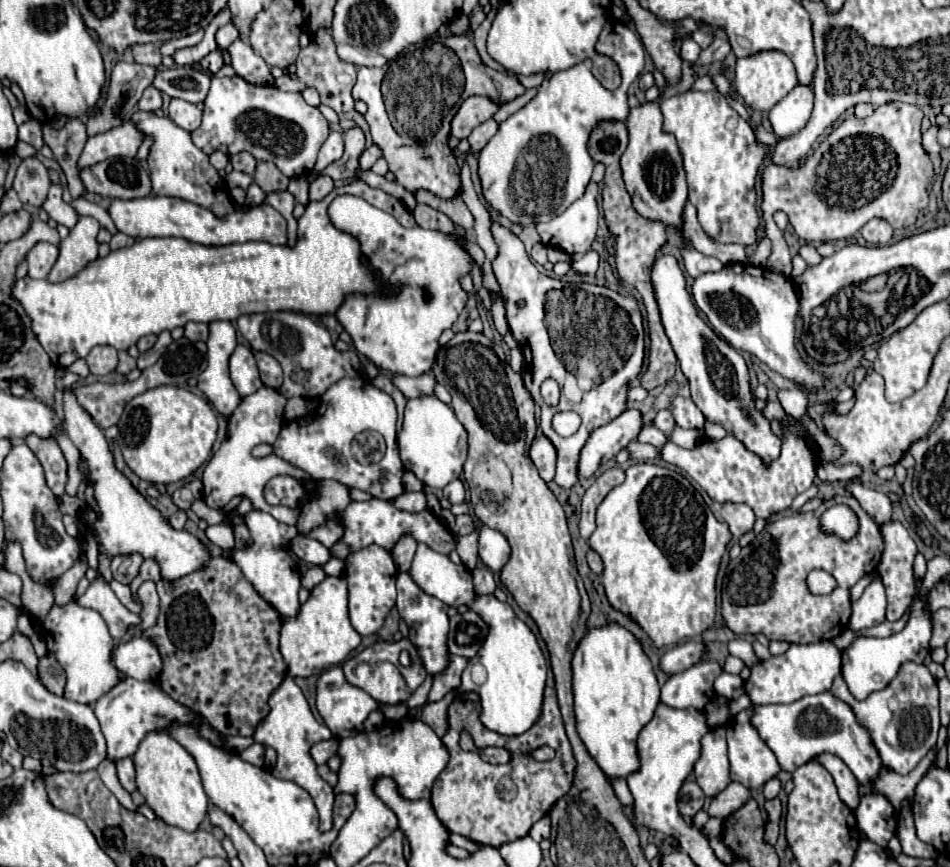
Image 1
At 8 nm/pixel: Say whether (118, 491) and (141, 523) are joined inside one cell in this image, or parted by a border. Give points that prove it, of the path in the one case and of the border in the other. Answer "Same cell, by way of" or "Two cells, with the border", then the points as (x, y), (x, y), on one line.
Same cell, by way of (130, 504)

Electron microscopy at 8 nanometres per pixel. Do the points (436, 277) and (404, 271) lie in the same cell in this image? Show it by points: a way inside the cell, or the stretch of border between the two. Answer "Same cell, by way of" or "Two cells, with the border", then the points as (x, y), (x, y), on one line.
Same cell, by way of (420, 274)

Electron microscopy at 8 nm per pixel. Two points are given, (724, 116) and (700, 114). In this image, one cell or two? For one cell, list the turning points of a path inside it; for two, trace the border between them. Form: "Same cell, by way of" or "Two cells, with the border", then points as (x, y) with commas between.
Same cell, by way of (707, 124)

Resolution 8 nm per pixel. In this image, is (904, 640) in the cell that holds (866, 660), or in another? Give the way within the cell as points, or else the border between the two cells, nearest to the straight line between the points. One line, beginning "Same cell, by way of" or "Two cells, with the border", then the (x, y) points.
Same cell, by way of (885, 653)

